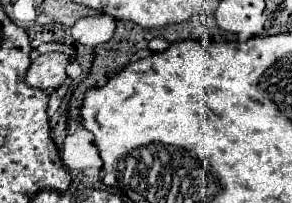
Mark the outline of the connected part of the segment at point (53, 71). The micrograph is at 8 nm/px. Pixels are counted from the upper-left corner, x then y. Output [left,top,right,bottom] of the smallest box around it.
[25,53,69,89]

